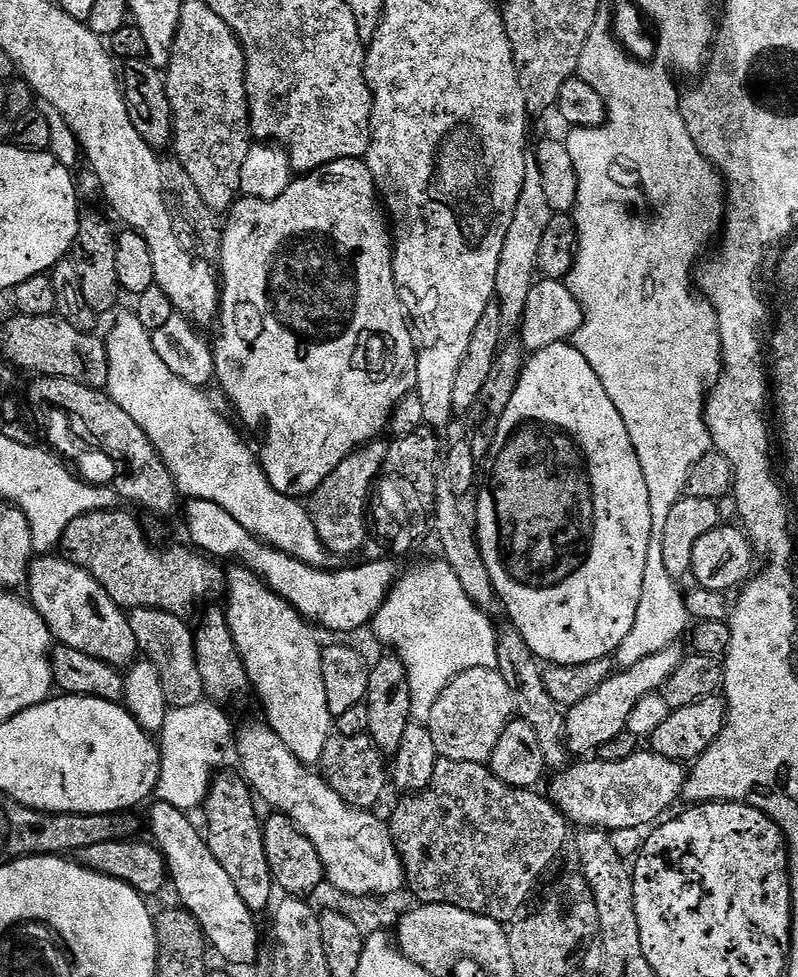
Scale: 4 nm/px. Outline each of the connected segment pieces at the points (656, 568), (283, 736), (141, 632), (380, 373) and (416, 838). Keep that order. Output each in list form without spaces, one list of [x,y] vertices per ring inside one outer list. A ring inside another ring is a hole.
[[[654,526],[651,530],[650,549],[647,550],[647,566],[643,578],[642,596],[639,598],[638,613],[635,614],[634,626],[624,638],[614,654],[620,668],[629,668],[666,646],[679,641],[688,622],[690,623],[685,605],[678,605],[675,614],[669,616],[671,578],[664,566],[663,532],[661,527]]]
[[[235,567],[226,572],[228,626],[251,687],[264,703],[263,719],[301,762],[315,765],[315,760],[324,760],[323,748],[334,732],[334,717],[327,705],[322,678],[322,644],[312,633],[313,625],[273,592],[251,568]]]
[[[134,608],[130,612],[130,621],[134,634],[139,640],[139,651],[147,659],[156,664],[157,670],[161,674],[164,683],[165,698],[172,708],[182,708],[194,706],[205,699],[203,680],[198,670],[198,662],[195,658],[195,644],[193,629],[188,629],[188,624],[183,619],[176,617],[172,613],[164,612],[162,609]]]
[[[360,158],[335,160],[301,175],[273,200],[237,199],[226,217],[228,225],[222,234],[228,237],[228,260],[236,260],[236,268],[228,268],[228,280],[232,284],[260,284],[260,292],[252,292],[252,304],[240,304],[248,312],[248,320],[256,320],[256,328],[248,324],[248,336],[244,336],[244,344],[252,348],[248,384],[240,372],[220,372],[215,379],[224,396],[232,392],[231,407],[236,407],[245,426],[264,432],[258,461],[274,490],[308,498],[316,490],[316,480],[323,482],[320,476],[328,476],[356,448],[381,435],[396,403],[416,387],[418,348],[412,345],[414,336],[408,333],[410,324],[396,288],[394,236],[375,178]],[[268,296],[324,296],[324,344],[292,348],[292,320],[268,320],[272,316]]]
[[[468,758],[458,759],[462,760],[437,760],[428,788],[403,797],[404,801],[390,819],[392,840],[404,864],[407,883],[424,895],[423,903],[457,904],[468,912],[508,922],[521,911],[519,908],[535,890],[536,879],[555,862],[564,843],[567,840],[569,843],[570,824],[547,795],[539,796],[539,791],[527,788],[512,788],[500,781],[488,764],[472,764]]]

